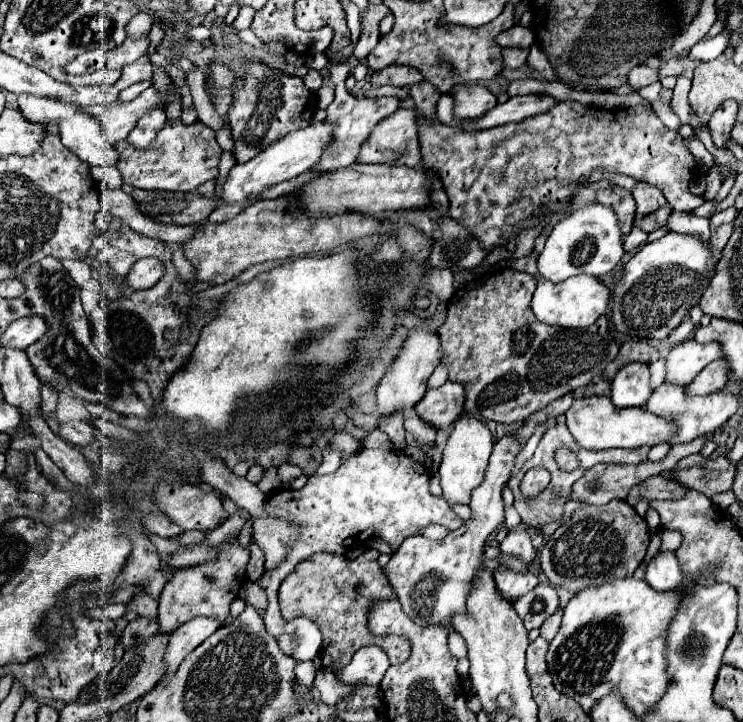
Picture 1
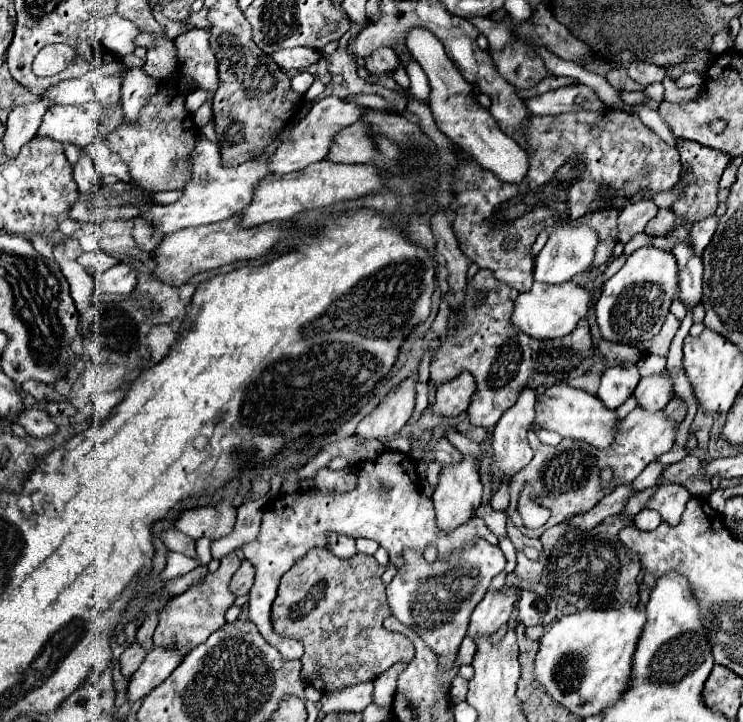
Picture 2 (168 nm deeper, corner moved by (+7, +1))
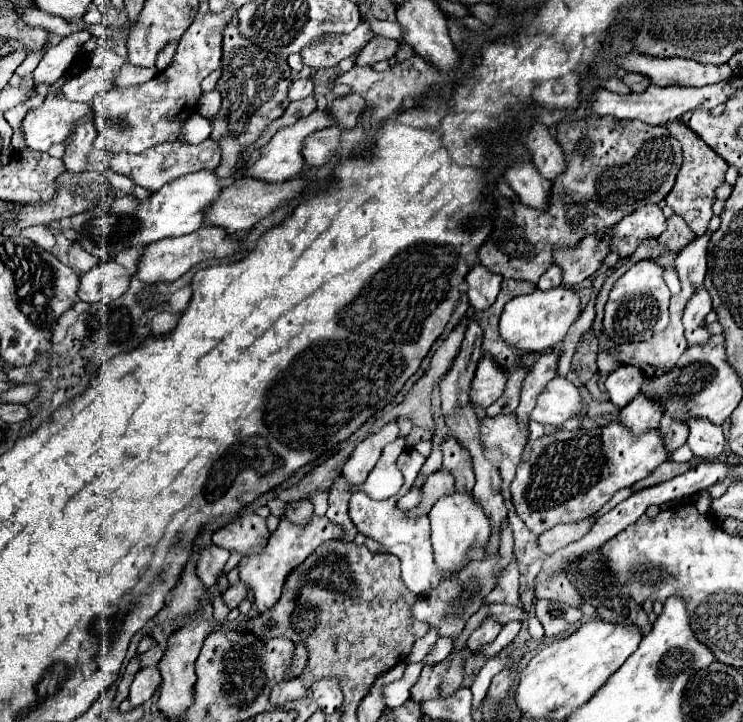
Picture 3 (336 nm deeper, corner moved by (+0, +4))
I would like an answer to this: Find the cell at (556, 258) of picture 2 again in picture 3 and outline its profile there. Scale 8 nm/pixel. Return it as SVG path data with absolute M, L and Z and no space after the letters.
M553 264L537 282L537 288L539 290L551 290L551 288L557 288L561 286L561 270L557 264Z

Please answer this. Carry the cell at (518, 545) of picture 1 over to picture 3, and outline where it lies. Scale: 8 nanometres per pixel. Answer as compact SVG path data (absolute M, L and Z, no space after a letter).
M553 576L547 580L547 584L535 584L535 596L565 602L575 608L583 606L581 594L573 588L573 584L567 580L567 576Z

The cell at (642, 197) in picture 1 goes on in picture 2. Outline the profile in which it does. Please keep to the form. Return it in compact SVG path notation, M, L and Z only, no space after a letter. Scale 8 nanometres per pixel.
M648 199L626 205L620 211L620 217L618 217L618 237L620 237L620 241L628 243L632 235L642 233L646 223L656 215L656 211L658 211L658 207L654 205L654 201L648 201Z

